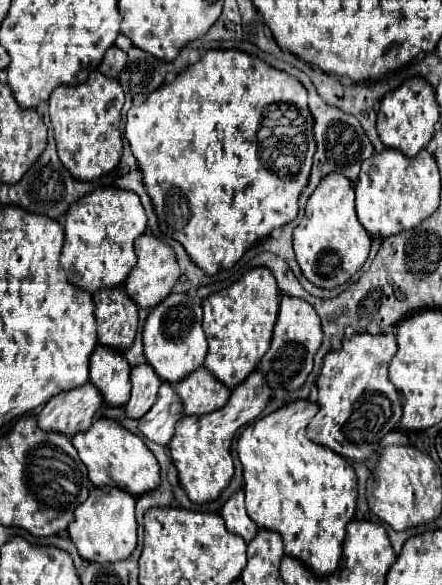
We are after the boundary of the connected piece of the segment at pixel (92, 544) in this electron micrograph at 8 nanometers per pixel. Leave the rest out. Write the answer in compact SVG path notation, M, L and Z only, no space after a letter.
M95 487L87 501L83 501L75 519L69 525L71 541L85 561L121 561L127 559L137 545L137 521L135 521L135 497L127 495L119 487Z

